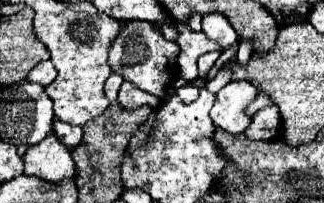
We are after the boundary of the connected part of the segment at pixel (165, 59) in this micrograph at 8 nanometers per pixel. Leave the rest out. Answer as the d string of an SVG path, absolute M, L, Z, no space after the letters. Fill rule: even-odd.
M128 20L124 22L124 28L118 32L118 36L110 46L108 66L124 80L136 84L140 90L164 98L170 82L178 78L178 62L176 62L178 54L180 54L178 42L166 40L162 32L156 26L152 26L152 22Z

